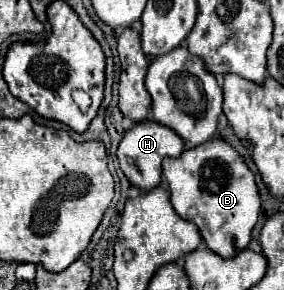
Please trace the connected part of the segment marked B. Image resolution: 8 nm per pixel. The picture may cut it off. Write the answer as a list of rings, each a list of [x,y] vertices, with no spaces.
[[[216,138],[198,148],[184,150],[178,158],[166,158],[162,162],[162,174],[168,182],[174,210],[184,220],[196,224],[208,250],[222,258],[234,258],[236,250],[248,246],[260,214],[260,194],[254,174],[232,146]]]

